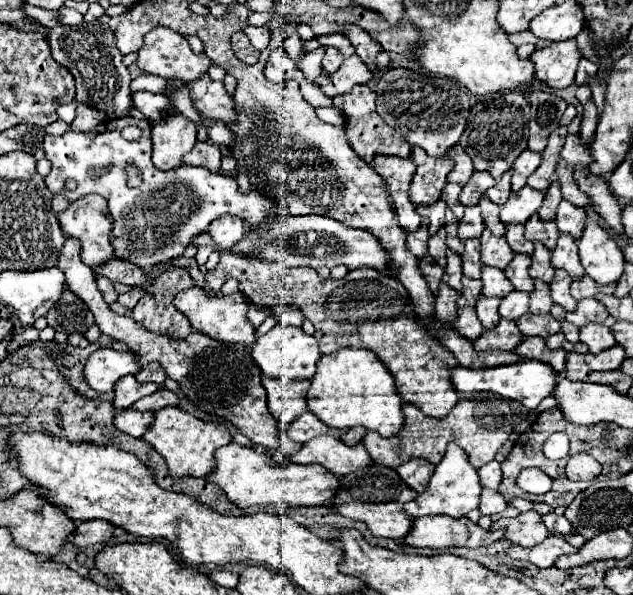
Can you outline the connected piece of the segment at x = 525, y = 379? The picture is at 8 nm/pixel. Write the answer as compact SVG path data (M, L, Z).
M519 360L509 366L495 366L495 368L483 368L483 370L471 370L463 366L455 366L451 370L451 384L457 392L495 392L503 398L511 398L521 402L525 408L533 410L539 406L539 402L547 396L551 396L555 388L555 372L549 364L537 362L537 360Z

